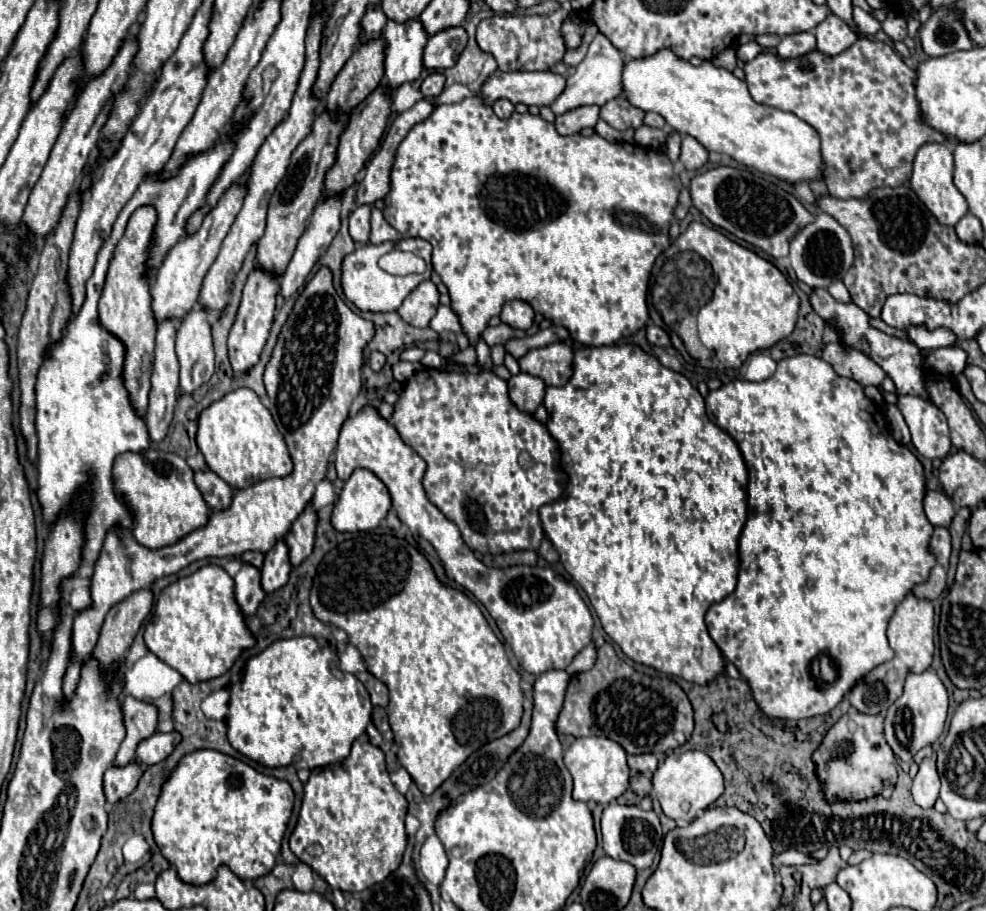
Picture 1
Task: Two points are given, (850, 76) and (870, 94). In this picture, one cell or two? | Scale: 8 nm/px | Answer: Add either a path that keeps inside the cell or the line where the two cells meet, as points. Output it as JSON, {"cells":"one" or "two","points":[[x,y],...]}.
{"cells":"one","points":[[854,97]]}

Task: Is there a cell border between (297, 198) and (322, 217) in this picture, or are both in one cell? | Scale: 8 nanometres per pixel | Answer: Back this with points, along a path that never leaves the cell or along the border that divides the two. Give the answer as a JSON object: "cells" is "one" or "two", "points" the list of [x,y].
{"cells":"two","points":[[278,279],[282,278],[282,275],[286,272],[298,241],[304,234],[312,213],[314,213],[314,209],[321,200]]}

